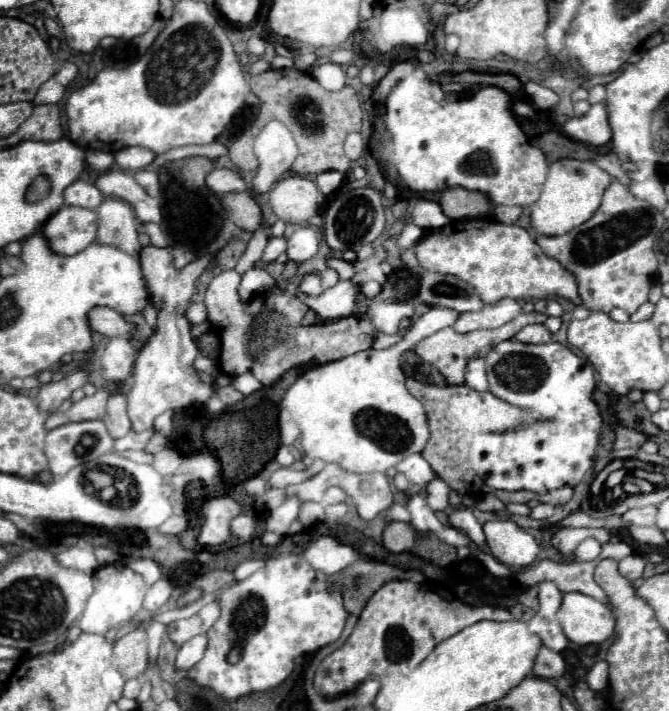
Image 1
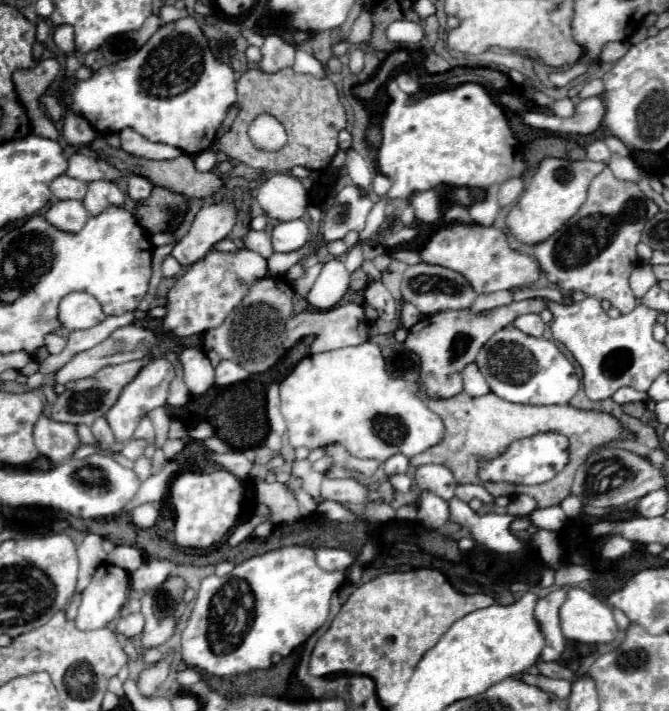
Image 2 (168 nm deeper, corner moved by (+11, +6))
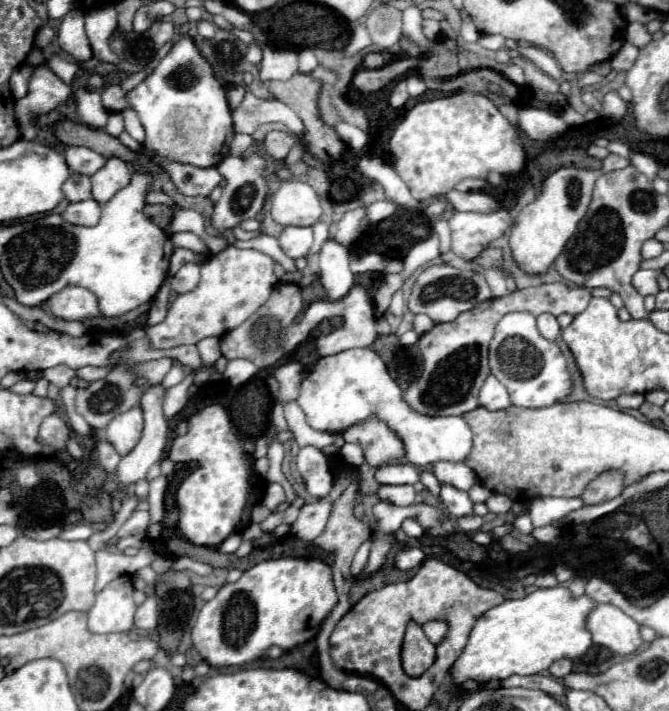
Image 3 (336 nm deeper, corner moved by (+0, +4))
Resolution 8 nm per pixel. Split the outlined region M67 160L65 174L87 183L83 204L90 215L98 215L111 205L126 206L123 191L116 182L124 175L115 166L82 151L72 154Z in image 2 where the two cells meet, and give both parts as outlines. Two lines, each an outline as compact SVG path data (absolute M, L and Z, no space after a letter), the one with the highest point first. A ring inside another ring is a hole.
M78 151L67 160L68 166L65 174L84 183L96 180L117 181L124 176L123 173L116 170L115 166L110 166L108 162L91 156L87 152Z
M96 180L87 183L83 204L89 214L98 215L111 205L126 206L123 191L118 186L116 181L109 180Z

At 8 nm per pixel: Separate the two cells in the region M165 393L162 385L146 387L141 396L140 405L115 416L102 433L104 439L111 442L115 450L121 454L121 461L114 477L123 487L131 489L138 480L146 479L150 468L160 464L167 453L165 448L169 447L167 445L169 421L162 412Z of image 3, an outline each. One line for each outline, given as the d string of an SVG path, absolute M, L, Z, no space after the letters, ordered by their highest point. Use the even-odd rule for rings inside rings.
M162 385L146 387L141 396L140 406L143 409L144 427L142 436L135 448L126 456L121 457L114 477L119 481L119 484L128 489L133 488L133 485L138 480L146 479L148 471L156 464L160 464L165 457L167 445L167 432L169 432L169 421L163 416L162 405L166 391Z
M137 405L127 410L127 412L115 416L102 435L104 439L113 444L115 450L123 457L138 444L143 427L143 409L140 405Z

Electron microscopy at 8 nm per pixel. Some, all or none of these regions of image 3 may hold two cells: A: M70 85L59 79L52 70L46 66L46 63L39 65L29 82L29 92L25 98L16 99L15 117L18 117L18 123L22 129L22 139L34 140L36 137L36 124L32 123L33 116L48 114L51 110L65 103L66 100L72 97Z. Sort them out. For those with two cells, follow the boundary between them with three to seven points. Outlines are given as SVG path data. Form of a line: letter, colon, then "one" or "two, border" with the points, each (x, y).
A: one

